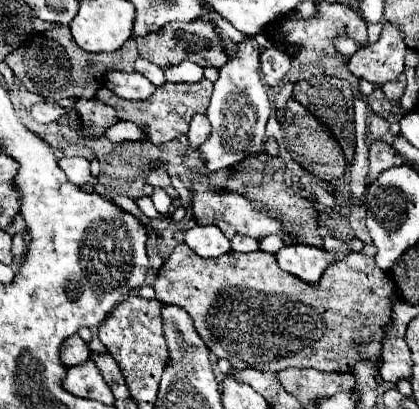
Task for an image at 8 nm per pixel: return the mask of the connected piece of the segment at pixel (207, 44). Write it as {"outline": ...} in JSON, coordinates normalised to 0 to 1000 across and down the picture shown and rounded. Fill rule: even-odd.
{"outline":[[[470,46],[461,56],[403,56],[403,66],[394,66],[394,76],[384,76],[379,86],[346,86],[337,95],[322,90],[322,100],[332,115],[332,134],[389,169],[408,164],[408,159],[427,159],[437,149],[461,149],[475,164],[527,169],[547,149],[537,110],[532,110],[527,90],[513,81],[508,56],[480,51],[480,46]]]}

